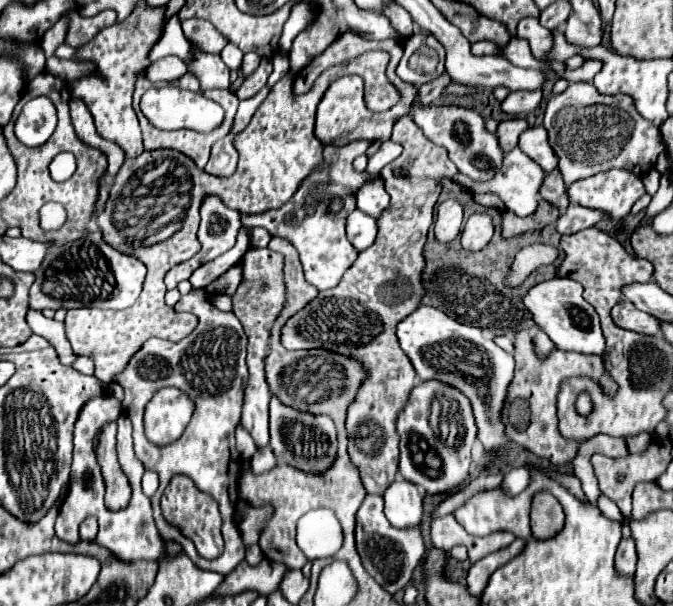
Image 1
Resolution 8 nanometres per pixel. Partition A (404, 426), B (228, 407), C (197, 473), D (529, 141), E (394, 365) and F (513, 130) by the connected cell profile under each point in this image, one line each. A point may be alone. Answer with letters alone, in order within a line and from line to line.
A
B C
D
E
F

